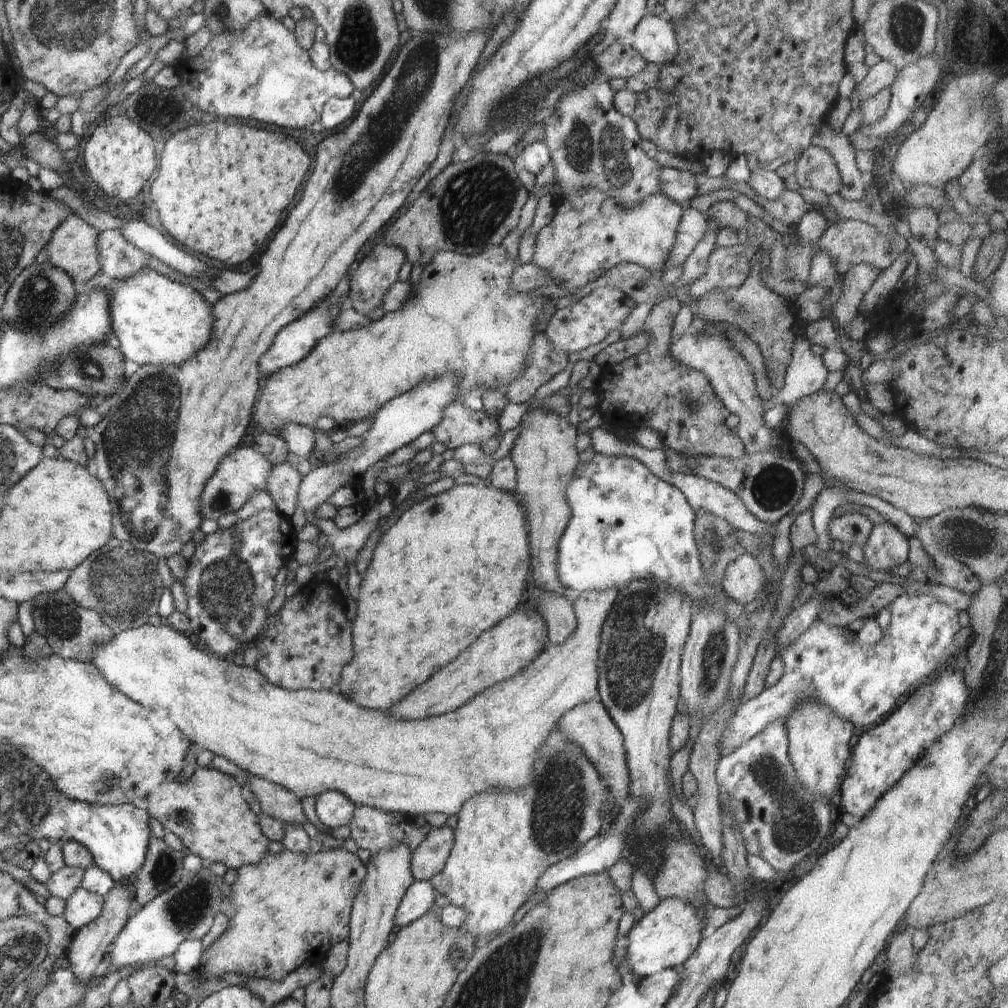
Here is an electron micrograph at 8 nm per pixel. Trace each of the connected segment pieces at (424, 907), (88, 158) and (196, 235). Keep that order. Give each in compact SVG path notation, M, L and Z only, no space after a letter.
M414 881L394 913L394 930L408 926L434 906L435 888L428 881Z
M107 116L100 121L96 130L84 146L82 158L90 178L109 197L129 202L140 192L150 176L156 172L156 144L154 140L126 116Z
M214 120L184 128L166 142L162 168L158 168L158 178L152 182L150 196L160 208L162 226L178 244L202 252L222 264L238 266L254 252L266 248L268 236L278 228L280 214L296 196L308 168L310 160L294 138L282 132L266 132L262 128Z

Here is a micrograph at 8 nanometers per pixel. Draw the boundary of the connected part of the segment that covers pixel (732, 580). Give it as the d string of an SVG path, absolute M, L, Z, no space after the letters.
M744 553L730 561L720 586L728 601L742 606L752 602L766 584L762 567L754 556Z

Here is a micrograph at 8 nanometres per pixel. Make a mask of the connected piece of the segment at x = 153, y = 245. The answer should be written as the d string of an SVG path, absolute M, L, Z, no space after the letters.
M141 216L140 219L130 222L126 220L125 225L122 225L118 232L138 250L158 258L178 271L183 271L186 276L196 277L206 271L213 275L215 271L194 256L180 250L170 240L166 240L160 231L148 225Z

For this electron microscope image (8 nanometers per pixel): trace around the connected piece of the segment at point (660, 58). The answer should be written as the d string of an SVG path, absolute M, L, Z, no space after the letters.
M644 15L640 19L631 45L647 63L658 65L671 63L678 50L673 24L656 15Z

